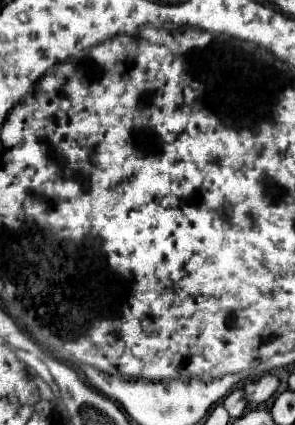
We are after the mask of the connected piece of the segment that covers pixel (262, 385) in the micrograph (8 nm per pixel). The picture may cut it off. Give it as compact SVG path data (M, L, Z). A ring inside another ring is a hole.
M263 374L259 380L255 382L247 382L245 384L245 398L253 404L261 404L265 400L269 400L275 390L279 388L279 378L273 376L273 374Z

